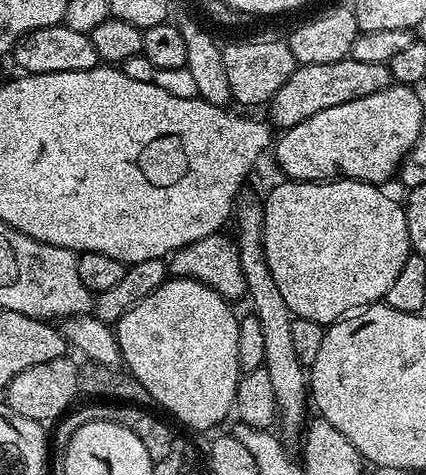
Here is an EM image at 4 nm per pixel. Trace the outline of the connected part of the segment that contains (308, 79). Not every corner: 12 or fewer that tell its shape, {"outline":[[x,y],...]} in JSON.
{"outline":[[387,62],[297,65],[267,103],[285,131],[391,85]]}

